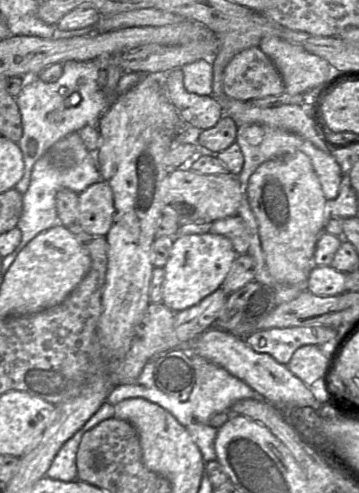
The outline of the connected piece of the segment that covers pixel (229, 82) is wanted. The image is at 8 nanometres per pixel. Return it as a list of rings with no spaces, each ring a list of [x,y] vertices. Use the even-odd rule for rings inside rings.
[[[257,46],[236,54],[224,69],[224,95],[249,101],[283,93],[284,82],[270,58]]]

